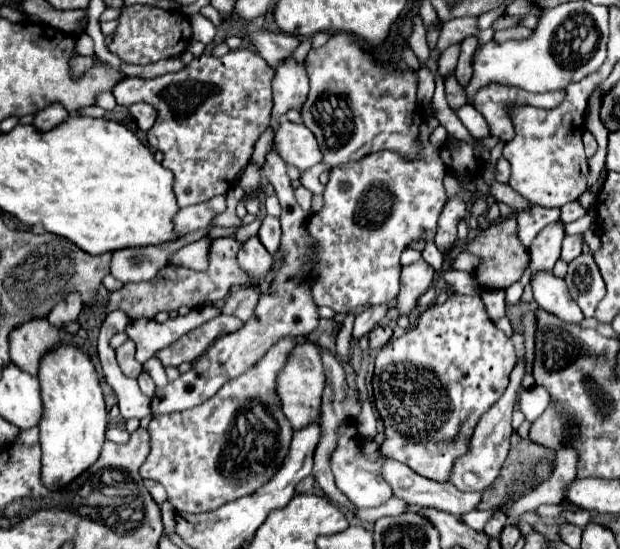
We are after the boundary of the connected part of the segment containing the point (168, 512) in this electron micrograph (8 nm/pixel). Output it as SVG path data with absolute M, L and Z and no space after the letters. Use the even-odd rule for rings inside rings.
M165 501L161 505L161 515L163 515L163 523L165 523L165 531L173 531L175 529L175 507Z

